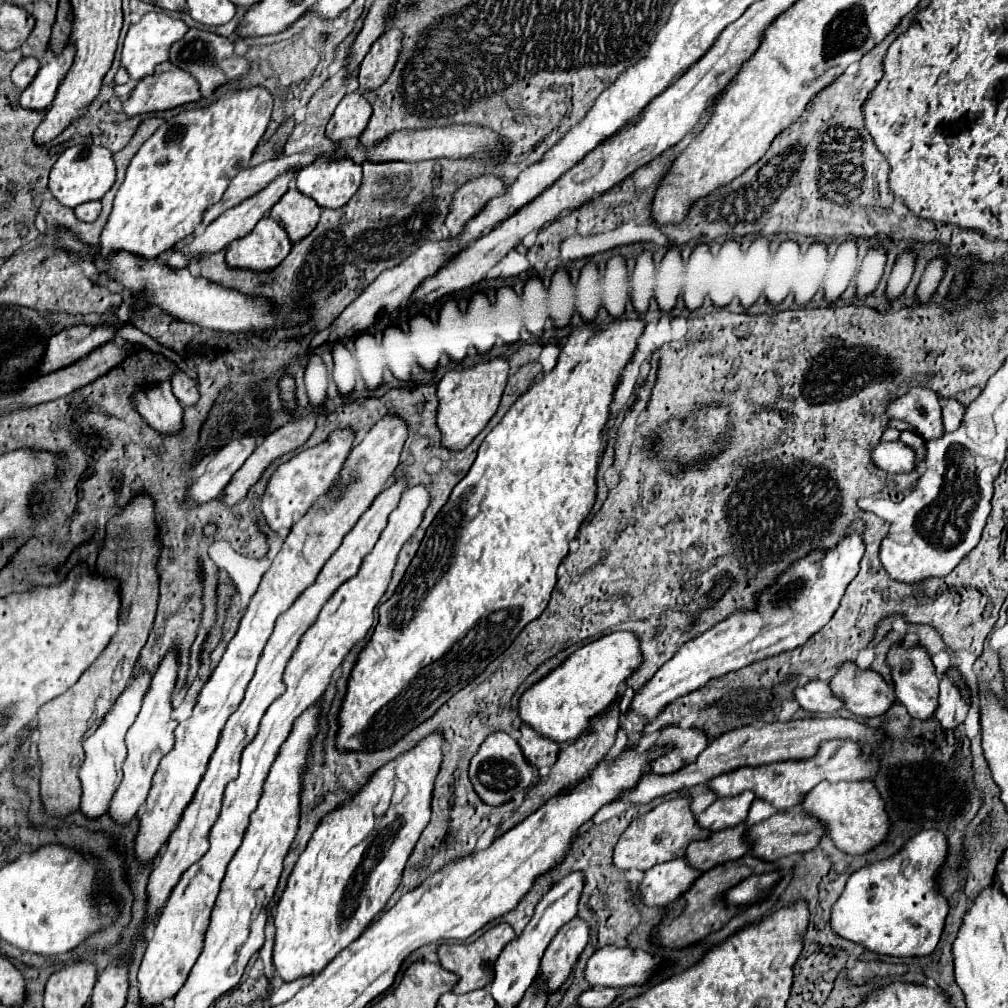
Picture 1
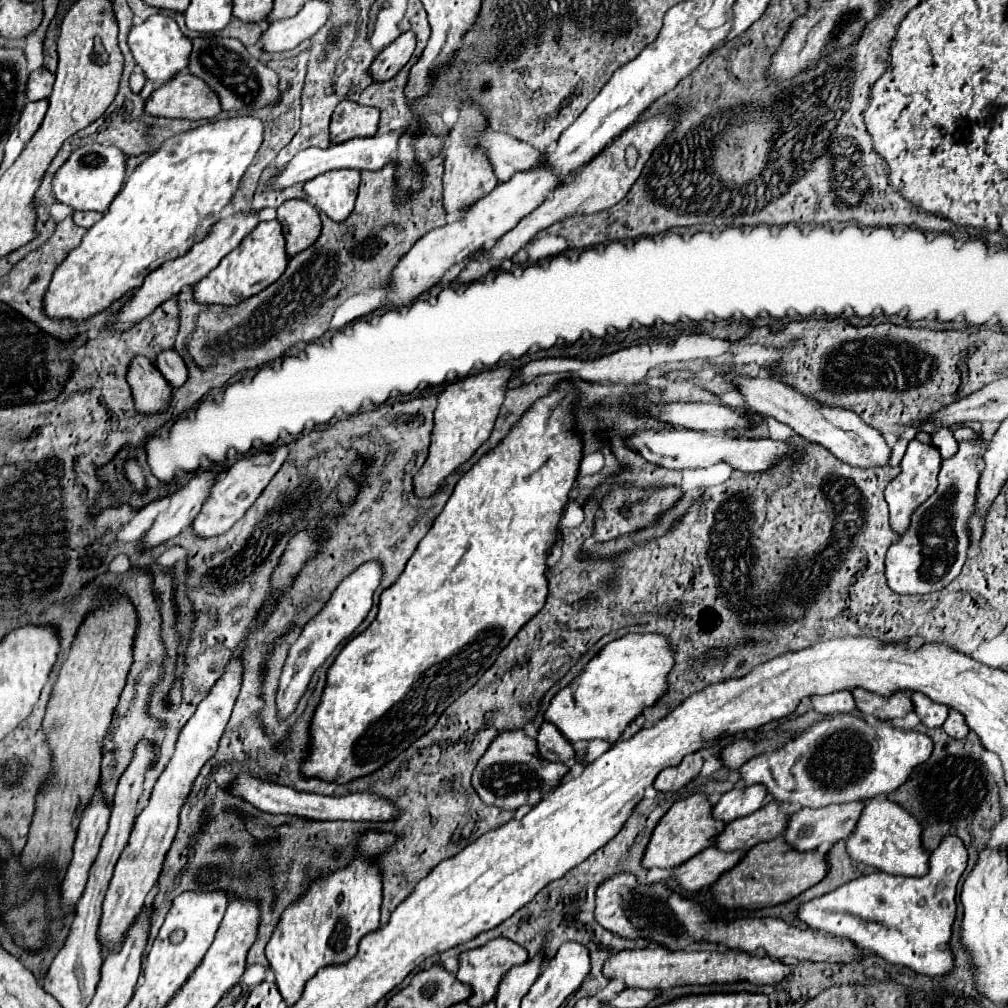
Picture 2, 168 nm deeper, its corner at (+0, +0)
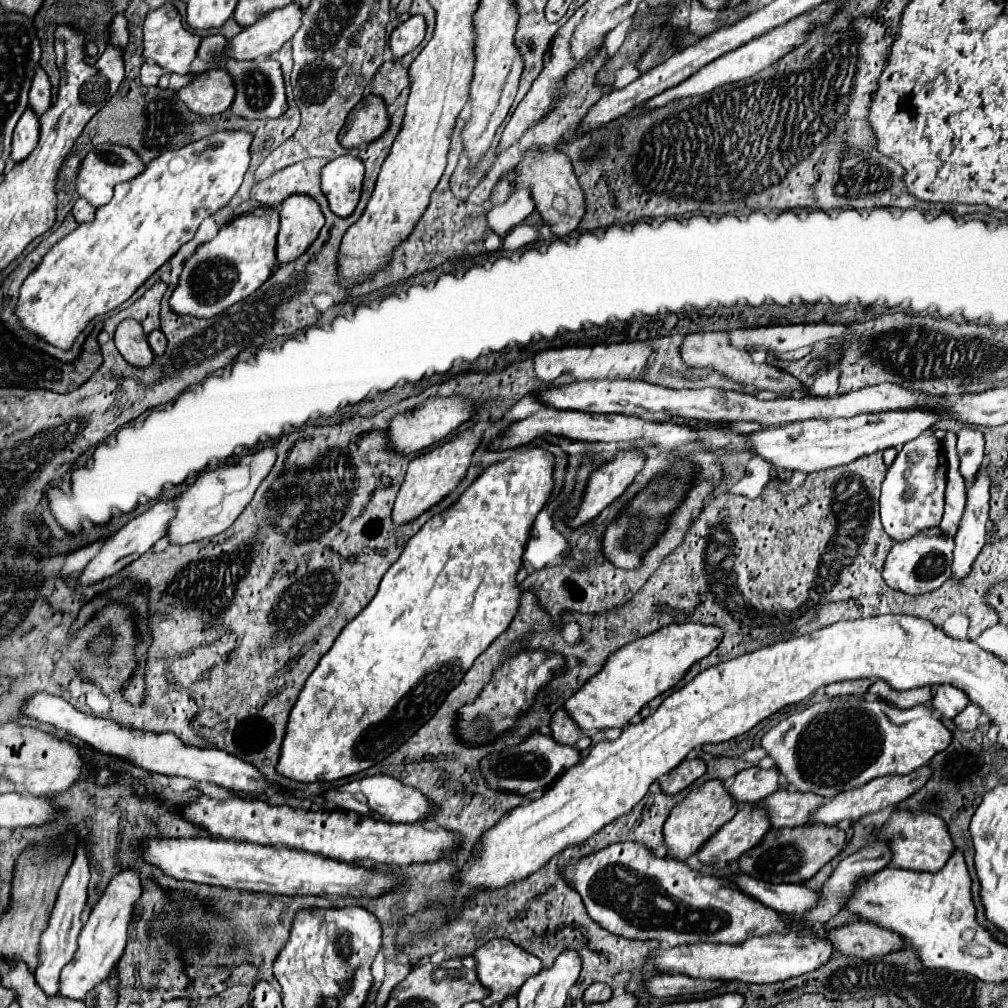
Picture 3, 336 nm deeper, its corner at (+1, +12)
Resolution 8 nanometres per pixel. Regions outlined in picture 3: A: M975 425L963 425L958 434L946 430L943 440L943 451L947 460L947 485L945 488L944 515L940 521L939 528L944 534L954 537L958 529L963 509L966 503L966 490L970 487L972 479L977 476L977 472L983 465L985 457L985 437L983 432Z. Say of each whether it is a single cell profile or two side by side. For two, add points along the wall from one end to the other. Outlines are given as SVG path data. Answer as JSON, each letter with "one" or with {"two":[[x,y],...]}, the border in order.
{"A":{"two":[[957,434],[958,470],[967,486]]}}

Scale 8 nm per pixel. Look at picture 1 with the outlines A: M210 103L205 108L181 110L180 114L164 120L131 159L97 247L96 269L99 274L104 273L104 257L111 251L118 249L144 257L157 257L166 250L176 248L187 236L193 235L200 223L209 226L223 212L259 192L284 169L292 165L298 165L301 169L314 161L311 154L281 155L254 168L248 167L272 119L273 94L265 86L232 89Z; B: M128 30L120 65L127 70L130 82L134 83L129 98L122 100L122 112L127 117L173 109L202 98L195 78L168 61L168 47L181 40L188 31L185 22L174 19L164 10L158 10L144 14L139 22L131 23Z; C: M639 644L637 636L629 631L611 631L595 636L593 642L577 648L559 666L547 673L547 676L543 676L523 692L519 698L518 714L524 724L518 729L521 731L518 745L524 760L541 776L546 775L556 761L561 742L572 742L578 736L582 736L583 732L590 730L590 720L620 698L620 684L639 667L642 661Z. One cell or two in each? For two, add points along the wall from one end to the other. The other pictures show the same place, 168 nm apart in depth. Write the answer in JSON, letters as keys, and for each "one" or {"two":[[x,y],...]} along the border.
{"A":{"two":[[248,167],[241,169],[228,182],[221,197],[201,214],[202,222]]},"B":{"two":[[167,61],[159,63],[148,75],[141,77],[134,84]]},"C":{"two":[[524,723],[542,737],[550,738],[558,744]]}}

